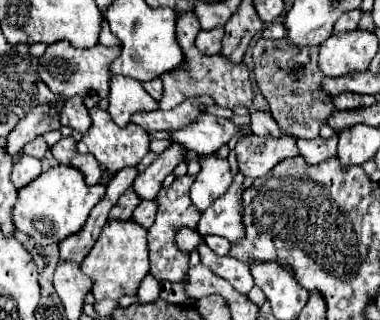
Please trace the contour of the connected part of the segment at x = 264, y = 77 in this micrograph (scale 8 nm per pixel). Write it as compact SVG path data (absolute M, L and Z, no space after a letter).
M260 38L252 50L254 56L254 76L260 92L270 104L270 112L284 134L294 138L316 138L326 118L336 112L332 98L322 90L324 74L318 66L316 46L290 46L284 38L266 40Z

